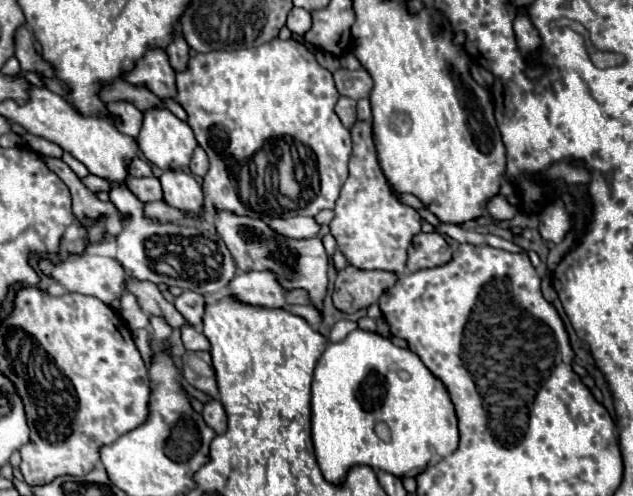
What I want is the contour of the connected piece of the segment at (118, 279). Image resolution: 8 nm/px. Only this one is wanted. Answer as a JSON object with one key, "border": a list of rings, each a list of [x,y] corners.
{"border":[[[81,254],[81,256],[69,256],[65,262],[57,262],[57,264],[41,260],[39,268],[45,274],[51,274],[57,282],[61,282],[69,292],[95,296],[105,304],[111,304],[115,298],[121,298],[127,292],[125,284],[129,280],[129,274],[125,272],[125,268],[115,258],[105,258],[105,256],[95,256],[95,254]]]}

